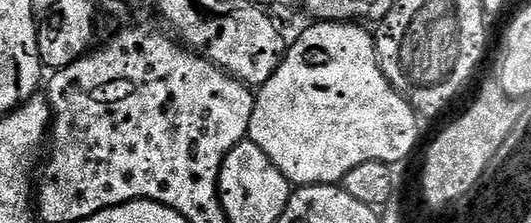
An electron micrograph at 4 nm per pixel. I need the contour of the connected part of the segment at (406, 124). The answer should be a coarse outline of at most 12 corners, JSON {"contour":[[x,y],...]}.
{"contour":[[316,21],[255,94],[296,187],[400,164],[420,115],[372,31]]}

